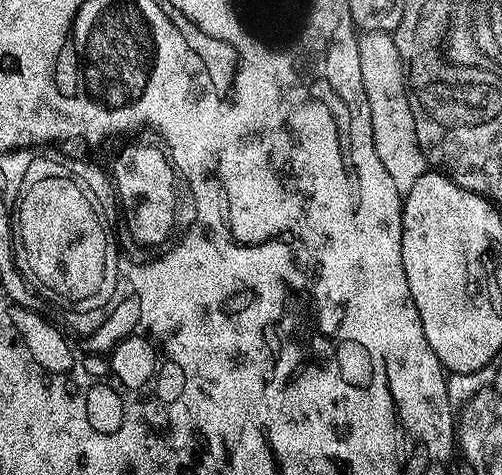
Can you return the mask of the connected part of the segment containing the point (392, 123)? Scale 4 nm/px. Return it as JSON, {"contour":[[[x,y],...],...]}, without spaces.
{"contour":[[[385,31],[365,32],[359,38],[359,61],[362,85],[370,104],[371,131],[374,133],[375,149],[386,173],[393,178],[400,194],[405,195],[428,169],[425,155],[417,141],[413,110],[410,109],[408,89],[405,85],[404,66],[398,57],[395,38]]]}

